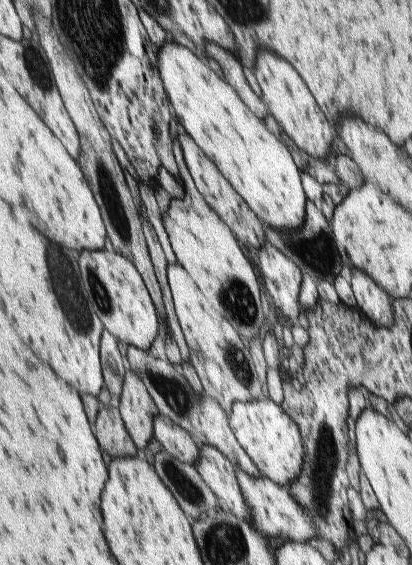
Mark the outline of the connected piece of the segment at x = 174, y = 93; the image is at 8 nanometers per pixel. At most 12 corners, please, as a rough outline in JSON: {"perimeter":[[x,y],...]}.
{"perimeter":[[166,41],[174,114],[264,226],[306,222],[302,170],[222,72]]}

